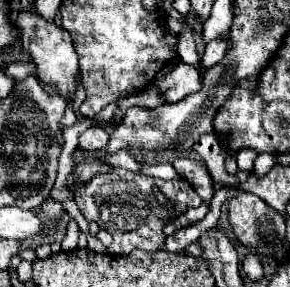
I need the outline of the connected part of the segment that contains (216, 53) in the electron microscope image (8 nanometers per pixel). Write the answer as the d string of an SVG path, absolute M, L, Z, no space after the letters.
M211 40L211 42L207 42L205 52L203 52L203 56L201 56L203 66L211 68L211 66L215 66L217 62L221 62L225 50L227 50L227 44L223 44L221 40Z

